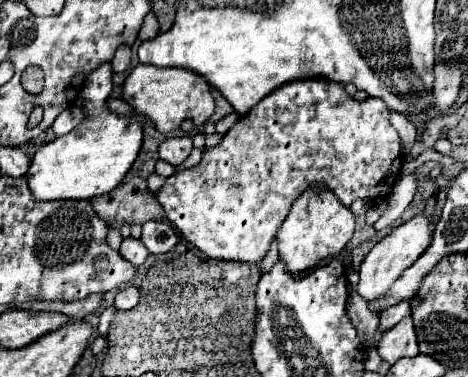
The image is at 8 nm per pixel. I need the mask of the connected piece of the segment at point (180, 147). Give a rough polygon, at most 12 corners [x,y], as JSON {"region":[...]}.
{"region":[[188,135],[170,137],[158,149],[160,159],[180,165],[192,151]]}

